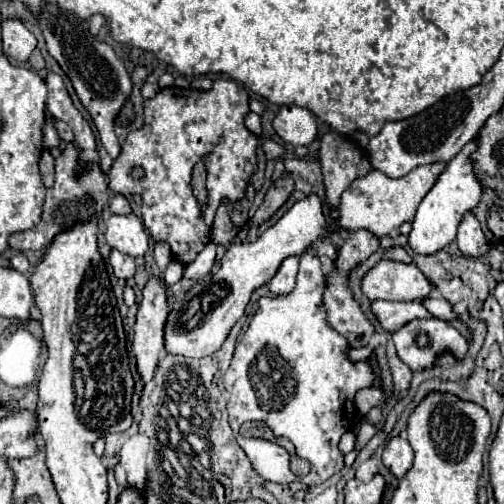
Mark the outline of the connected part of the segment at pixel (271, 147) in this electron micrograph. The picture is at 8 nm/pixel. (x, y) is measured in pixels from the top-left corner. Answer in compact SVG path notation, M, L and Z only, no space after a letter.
M265 141L263 143L263 151L267 155L267 159L279 159L283 153L285 153L285 147L275 143L275 141Z

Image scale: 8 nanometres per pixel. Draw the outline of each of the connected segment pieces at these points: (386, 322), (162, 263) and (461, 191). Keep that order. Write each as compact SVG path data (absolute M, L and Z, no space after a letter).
M371 301L371 311L385 331L397 331L411 319L431 317L419 301Z
M157 243L155 245L155 261L157 261L157 265L159 265L161 271L165 271L165 267L169 265L171 251L169 251L169 247L165 243Z
M477 137L471 139L451 161L447 161L443 173L437 177L435 185L421 201L421 205L415 213L415 219L413 219L413 229L409 233L409 245L415 253L431 255L431 253L447 247L455 239L455 231L457 231L459 219L463 217L463 211L471 211L479 203L483 187L473 171L471 155L475 151L477 151Z

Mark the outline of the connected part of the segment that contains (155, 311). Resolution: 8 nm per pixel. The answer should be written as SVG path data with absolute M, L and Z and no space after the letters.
M151 277L143 289L143 301L139 303L135 335L133 335L133 353L137 359L137 371L143 383L153 379L159 357L165 353L163 327L167 321L167 291L161 279Z

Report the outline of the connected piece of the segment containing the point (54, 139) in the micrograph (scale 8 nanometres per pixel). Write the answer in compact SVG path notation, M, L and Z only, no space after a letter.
M47 121L45 127L43 127L43 143L45 143L45 147L59 147L61 145L57 129L55 129L55 125L51 121Z

